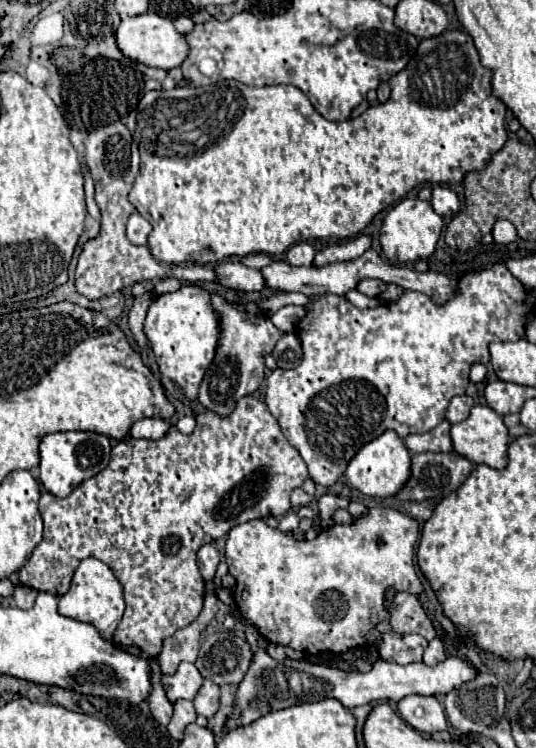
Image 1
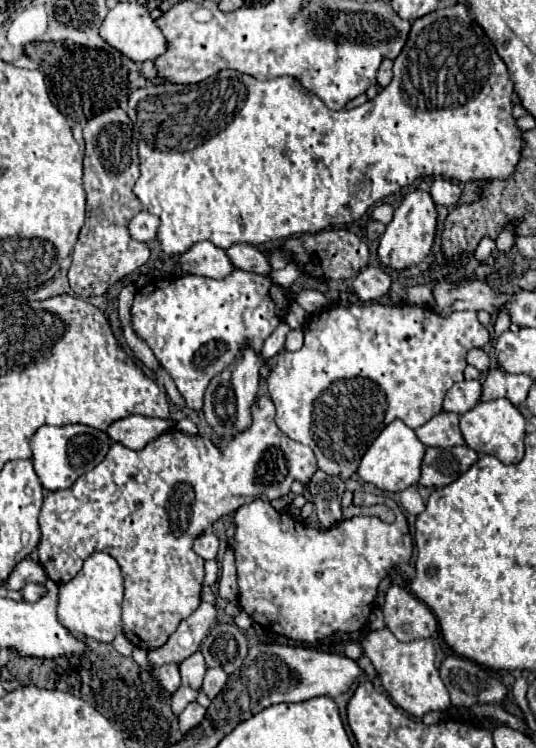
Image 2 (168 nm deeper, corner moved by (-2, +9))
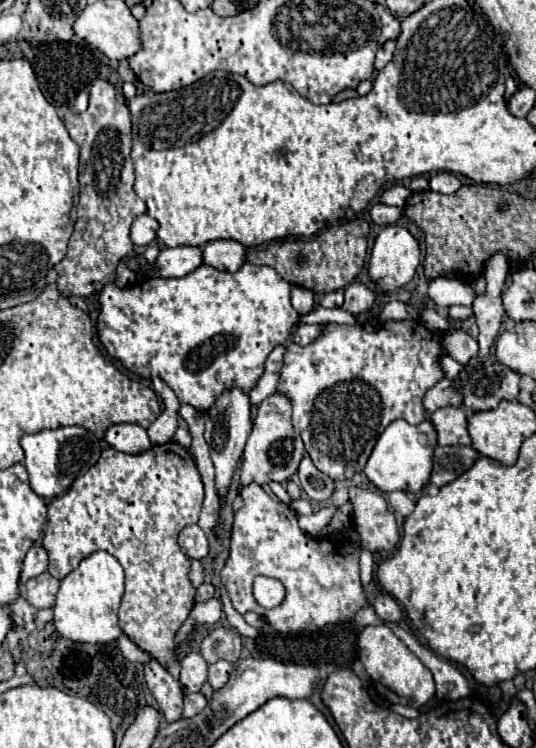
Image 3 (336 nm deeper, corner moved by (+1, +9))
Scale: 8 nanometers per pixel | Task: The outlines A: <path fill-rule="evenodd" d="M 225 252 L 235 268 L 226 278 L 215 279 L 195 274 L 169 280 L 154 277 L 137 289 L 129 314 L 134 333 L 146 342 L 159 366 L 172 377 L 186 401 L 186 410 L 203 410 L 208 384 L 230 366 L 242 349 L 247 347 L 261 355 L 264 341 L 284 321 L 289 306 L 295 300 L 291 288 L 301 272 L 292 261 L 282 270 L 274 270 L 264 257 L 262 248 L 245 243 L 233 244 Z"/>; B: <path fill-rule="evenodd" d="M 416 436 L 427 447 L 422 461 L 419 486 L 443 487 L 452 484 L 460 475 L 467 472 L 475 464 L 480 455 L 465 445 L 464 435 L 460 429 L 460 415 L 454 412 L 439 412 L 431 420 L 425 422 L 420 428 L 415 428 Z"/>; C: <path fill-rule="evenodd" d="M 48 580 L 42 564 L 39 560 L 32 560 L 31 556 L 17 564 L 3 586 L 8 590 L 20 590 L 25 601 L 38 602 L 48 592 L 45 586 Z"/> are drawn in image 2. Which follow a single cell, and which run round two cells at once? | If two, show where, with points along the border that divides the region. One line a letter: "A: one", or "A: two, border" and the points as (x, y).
A: two, border (235, 269), (238, 268), (254, 273), (263, 273), (271, 269)
B: two, border (464, 445), (445, 447), (427, 447)
C: two, border (44, 583), (31, 582), (20, 590)

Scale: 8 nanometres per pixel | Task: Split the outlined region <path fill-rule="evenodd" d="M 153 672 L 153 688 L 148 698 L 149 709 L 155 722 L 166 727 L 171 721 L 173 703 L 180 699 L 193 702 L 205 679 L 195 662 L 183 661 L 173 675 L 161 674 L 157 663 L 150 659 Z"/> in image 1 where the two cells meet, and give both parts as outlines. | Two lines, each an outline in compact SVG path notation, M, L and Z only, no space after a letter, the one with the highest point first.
M150 659L150 666L152 666L153 672L153 688L147 702L155 722L159 723L160 727L166 727L171 721L173 703L170 703L166 698L166 694L164 694L163 687L159 680L161 671L153 659Z
M188 661L180 663L173 675L160 674L159 680L170 703L180 699L193 702L205 681L195 662Z

